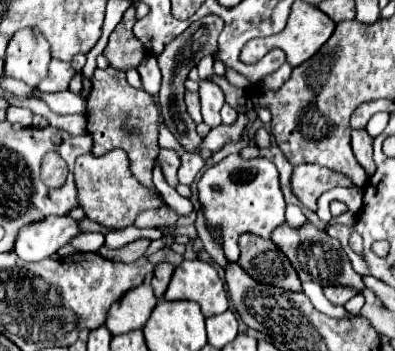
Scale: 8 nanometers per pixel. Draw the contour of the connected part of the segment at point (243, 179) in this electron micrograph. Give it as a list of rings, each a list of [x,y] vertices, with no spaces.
[[[228,155],[220,163],[208,167],[198,181],[198,201],[206,213],[206,225],[218,227],[224,235],[224,255],[228,261],[238,259],[238,237],[242,233],[254,233],[270,239],[274,227],[284,223],[284,195],[276,165],[270,159],[242,159],[240,155]]]

